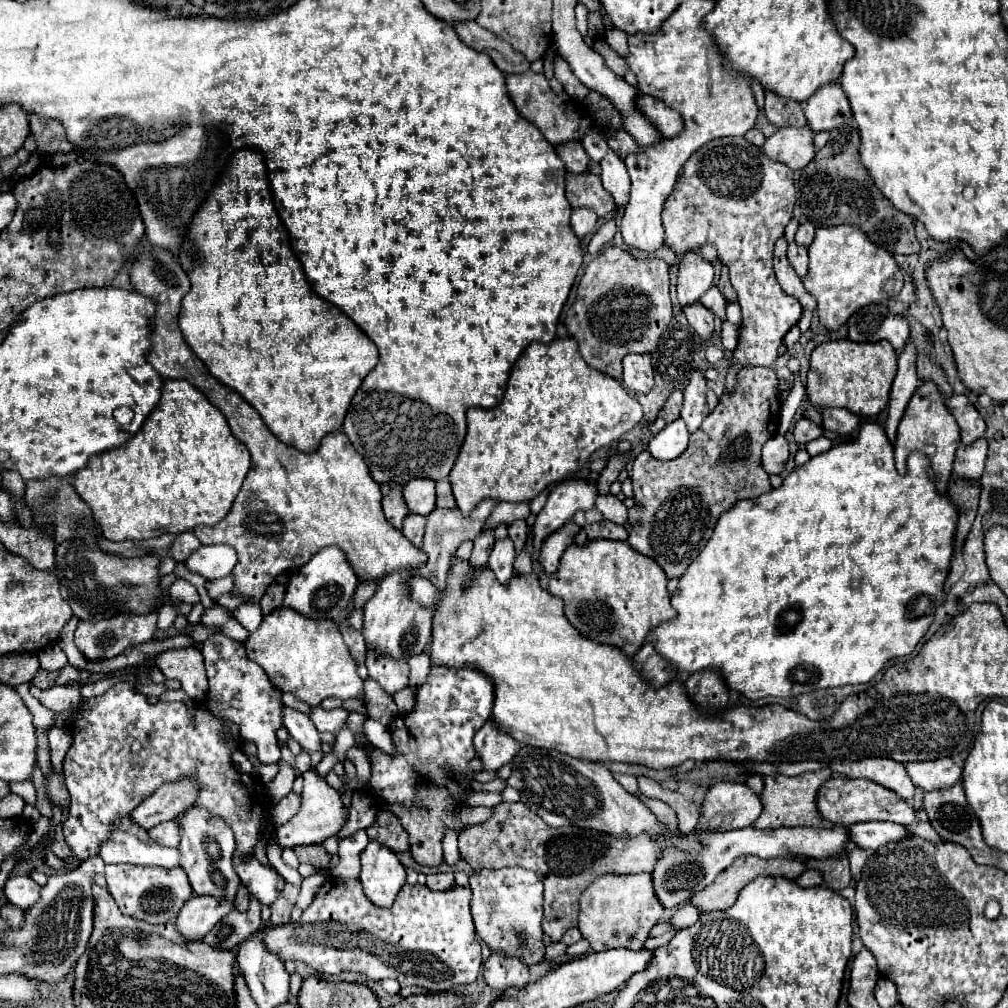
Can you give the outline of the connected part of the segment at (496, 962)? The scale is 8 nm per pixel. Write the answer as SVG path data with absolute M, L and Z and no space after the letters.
M492 951L484 963L484 979L492 989L506 991L508 987L524 987L530 981L528 965L502 951Z

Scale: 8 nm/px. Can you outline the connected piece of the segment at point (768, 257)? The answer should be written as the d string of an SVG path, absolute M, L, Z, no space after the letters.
M722 137L708 141L698 151L692 153L692 157L680 169L676 187L664 205L664 213L662 213L662 221L666 229L664 243L678 255L690 249L698 249L704 243L714 243L718 249L718 259L724 265L728 265L732 287L738 293L738 303L742 307L742 325L738 329L738 345L730 355L730 371L724 379L726 393L736 391L738 387L736 375L740 369L756 367L756 365L772 367L776 363L778 345L782 345L784 335L790 331L790 327L798 323L802 315L800 303L782 291L772 269L774 243L778 237L784 235L784 227L792 217L794 201L796 201L796 189L794 189L792 169L788 165L768 159L760 147L748 143L744 137Z

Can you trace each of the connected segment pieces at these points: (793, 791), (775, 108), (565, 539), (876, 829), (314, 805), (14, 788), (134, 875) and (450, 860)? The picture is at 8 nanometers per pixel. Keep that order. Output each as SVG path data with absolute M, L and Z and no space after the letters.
M820 769L814 773L800 773L796 777L786 777L786 775L768 775L764 777L764 791L760 795L764 811L756 819L754 827L758 829L772 829L780 825L788 827L818 827L818 829L832 829L834 825L826 821L816 807L816 795L818 789L832 777L830 769Z
M772 91L766 93L764 115L776 127L802 127L806 123L806 117L804 117L804 111L802 111L802 103L788 101L788 99L780 97L780 95L776 97Z
M570 521L564 527L560 527L558 531L554 531L554 535L550 535L550 539L546 539L546 543L542 545L542 567L546 567L548 575L556 573L562 553L574 543L574 537L578 531L580 531L580 525Z
M866 821L866 823L854 823L848 827L848 839L850 843L862 847L862 849L878 849L890 841L898 841L910 837L902 825L890 823L890 821Z
M317 751L311 754L311 769L302 773L304 777L304 791L302 791L302 807L300 811L286 823L276 825L274 827L274 837L272 841L280 847L296 847L296 845L320 845L326 837L338 835L340 827L346 823L348 819L348 811L342 807L342 799L340 793L336 789L332 789L322 777L316 775L316 765L323 758L324 752Z
M20 781L20 783L10 783L10 793L16 793L20 795L26 803L34 805L36 803L36 791L34 791L34 785L32 781Z
M106 865L108 891L118 903L124 915L142 919L146 923L168 923L174 921L180 907L192 897L192 887L186 873L180 867L140 867L140 865Z
M454 831L446 833L442 845L444 845L444 859L446 859L446 863L448 863L448 865L456 865L458 859L460 859L460 853L458 853L458 837L456 837L456 833L454 833Z

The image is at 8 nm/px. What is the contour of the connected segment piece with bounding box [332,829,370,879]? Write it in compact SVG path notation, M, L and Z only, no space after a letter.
M364 829L356 831L354 837L340 839L340 843L338 843L340 861L332 869L332 877L338 877L338 879L354 879L354 877L358 877L360 875L360 853L366 849L368 843L370 843L370 839L364 833Z

